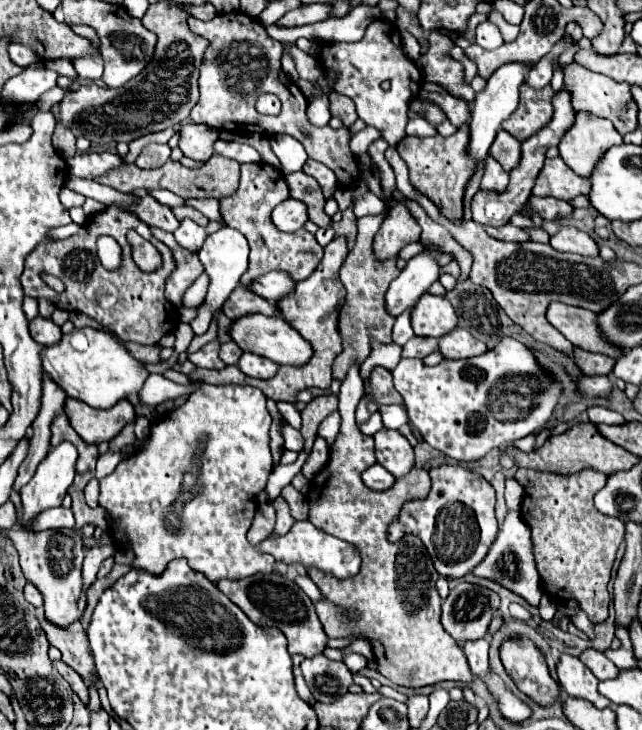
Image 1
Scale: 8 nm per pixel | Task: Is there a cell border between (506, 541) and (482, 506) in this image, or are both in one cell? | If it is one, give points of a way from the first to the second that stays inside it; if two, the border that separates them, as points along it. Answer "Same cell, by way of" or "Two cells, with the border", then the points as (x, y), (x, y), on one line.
Two cells, with the border (472, 572), (474, 567), (481, 563), (482, 559), (488, 554), (489, 548), (499, 533), (500, 525)

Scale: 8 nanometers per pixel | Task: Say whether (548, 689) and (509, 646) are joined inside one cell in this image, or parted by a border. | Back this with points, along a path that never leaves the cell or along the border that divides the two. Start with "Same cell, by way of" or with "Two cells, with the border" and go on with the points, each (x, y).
Same cell, by way of (538, 671)

